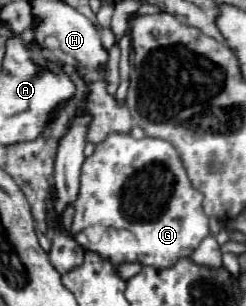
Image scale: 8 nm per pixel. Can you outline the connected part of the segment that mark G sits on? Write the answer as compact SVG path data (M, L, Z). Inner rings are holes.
M111 134L105 142L97 144L95 154L89 156L89 158L85 158L85 162L83 162L83 170L81 170L81 194L79 194L77 200L73 202L73 206L75 206L75 218L73 218L73 224L71 224L71 236L81 244L81 248L91 250L91 252L97 252L103 260L111 260L113 264L139 262L141 266L171 268L177 260L191 256L191 252L199 246L199 242L209 234L209 218L203 214L201 200L203 200L203 196L191 186L191 182L189 182L189 178L187 178L187 172L185 172L185 168L183 168L183 162L179 160L177 150L175 150L169 142L159 140L159 138L141 138L141 140L135 140L135 138L131 138L131 134ZM87 228L97 228L95 232L101 232L101 234L95 236L95 240L91 240L91 238L87 236L87 232L85 232Z

